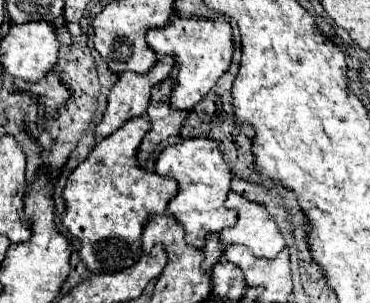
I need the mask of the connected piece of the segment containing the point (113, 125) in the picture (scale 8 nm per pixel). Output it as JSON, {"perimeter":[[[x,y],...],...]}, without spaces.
{"perimeter":[[[160,58],[156,66],[144,76],[134,72],[122,74],[108,94],[108,108],[102,122],[96,126],[96,142],[114,134],[128,120],[142,116],[146,112],[152,86],[166,80],[172,68],[174,64],[170,62],[170,58]]]}

